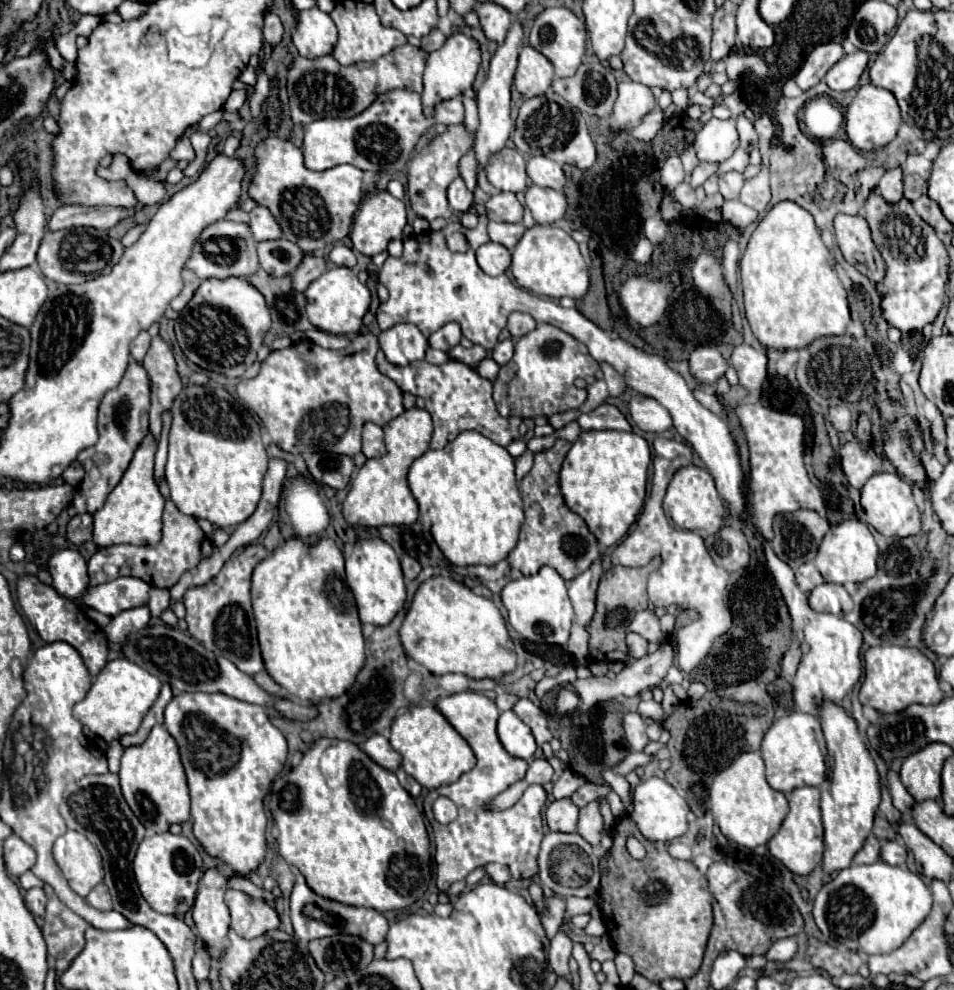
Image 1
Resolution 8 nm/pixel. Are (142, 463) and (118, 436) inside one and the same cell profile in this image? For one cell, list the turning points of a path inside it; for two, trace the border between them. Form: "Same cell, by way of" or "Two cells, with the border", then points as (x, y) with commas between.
Two cells, with the border (93, 514), (102, 509), (112, 489), (120, 483), (130, 461), (133, 459), (136, 449), (149, 432)

